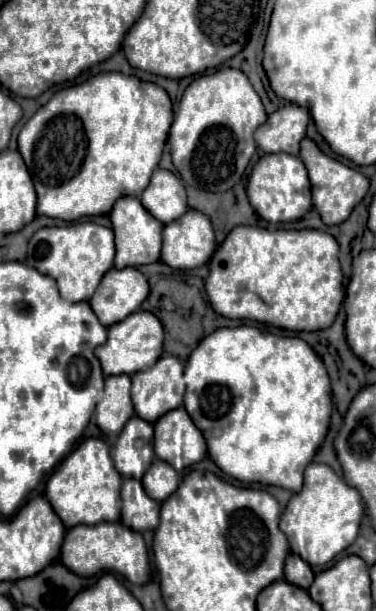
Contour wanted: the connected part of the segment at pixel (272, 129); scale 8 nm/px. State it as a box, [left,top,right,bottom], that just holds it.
[254,104,308,156]

